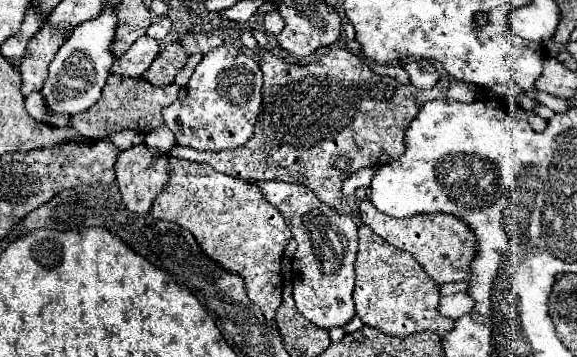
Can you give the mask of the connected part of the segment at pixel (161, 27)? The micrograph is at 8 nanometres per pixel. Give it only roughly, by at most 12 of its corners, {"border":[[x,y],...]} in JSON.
{"border":[[165,16],[152,23],[146,35],[160,40],[170,32],[172,22]]}

